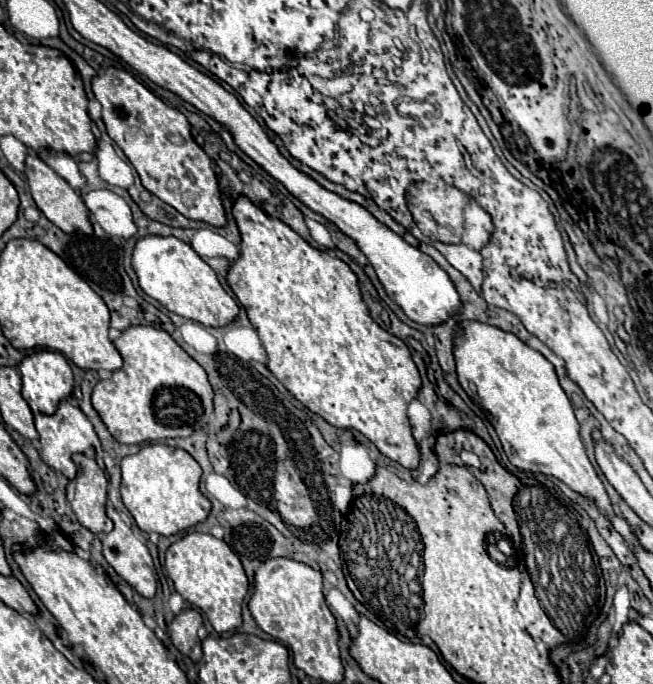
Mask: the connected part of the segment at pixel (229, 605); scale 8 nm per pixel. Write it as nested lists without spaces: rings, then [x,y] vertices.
[[[202,532],[186,534],[168,548],[166,572],[170,574],[176,592],[202,610],[216,632],[224,634],[242,626],[242,602],[248,594],[248,578],[240,558],[224,540]]]

